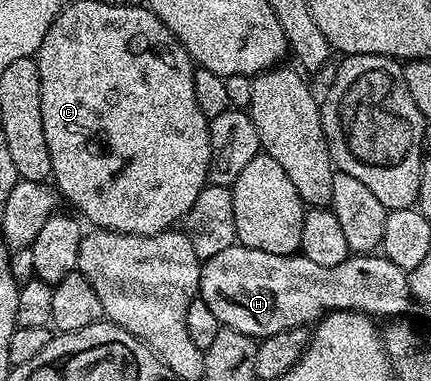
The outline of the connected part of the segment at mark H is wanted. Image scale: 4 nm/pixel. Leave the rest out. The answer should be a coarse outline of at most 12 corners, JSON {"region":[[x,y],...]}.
{"region":[[235,244],[198,294],[255,340],[333,310],[394,320],[407,271],[374,252],[323,268]]}

